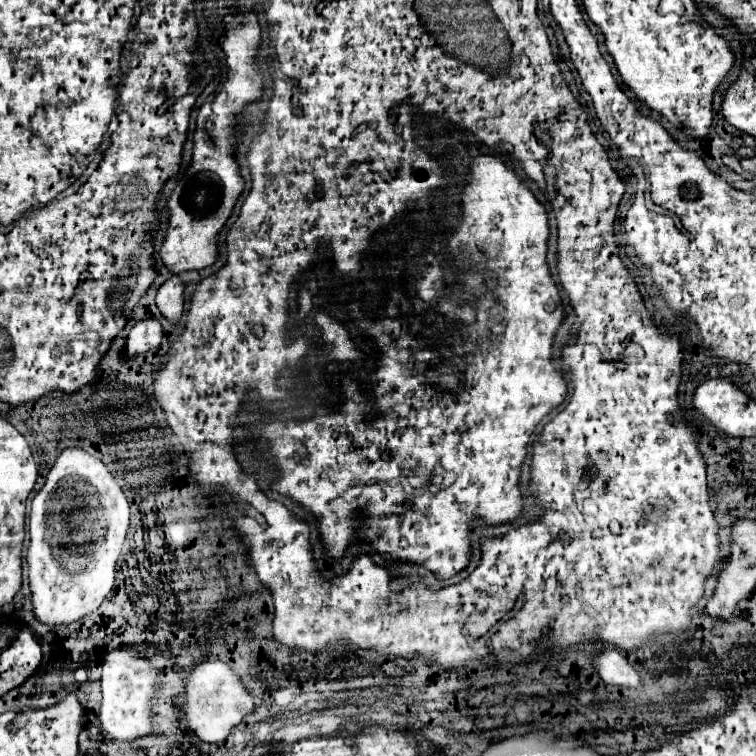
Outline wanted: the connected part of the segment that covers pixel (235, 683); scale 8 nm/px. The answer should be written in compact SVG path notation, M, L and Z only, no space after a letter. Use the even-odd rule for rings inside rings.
M202 662L198 664L186 680L186 702L184 712L192 732L198 734L200 740L208 744L222 744L228 734L244 720L244 716L252 714L254 698L246 690L244 682L226 662Z

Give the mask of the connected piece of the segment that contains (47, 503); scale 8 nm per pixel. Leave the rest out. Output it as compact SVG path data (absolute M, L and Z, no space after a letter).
M66 448L48 472L44 488L30 504L30 546L26 554L34 614L54 626L66 626L96 610L114 586L114 568L130 524L130 502L108 466L82 448Z

